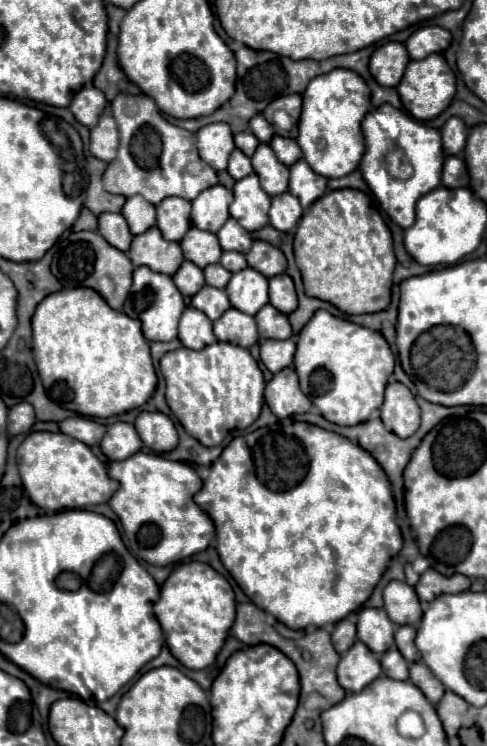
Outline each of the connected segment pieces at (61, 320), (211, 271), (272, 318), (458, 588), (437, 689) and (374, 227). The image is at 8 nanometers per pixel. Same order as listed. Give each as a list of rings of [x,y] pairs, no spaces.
[[[86,287],[62,289],[40,301],[32,317],[32,351],[48,397],[84,417],[112,417],[144,405],[156,389],[158,377],[150,357],[150,343],[142,337],[138,321],[110,309],[100,293]]]
[[[214,263],[214,265],[208,265],[204,267],[204,275],[206,275],[206,283],[212,285],[212,287],[218,287],[218,289],[224,289],[230,281],[230,271],[224,269],[220,263]]]
[[[270,303],[264,305],[254,315],[254,319],[256,319],[258,333],[262,339],[290,339],[292,337],[288,317],[284,313],[278,313],[278,309],[274,309]]]
[[[428,569],[420,575],[420,581],[414,589],[416,589],[420,601],[432,601],[434,597],[438,597],[442,593],[462,593],[468,587],[470,587],[468,577],[462,577],[458,573],[452,577],[444,577],[436,569]]]
[[[424,663],[410,665],[410,681],[436,705],[444,695],[444,685],[434,677],[434,673]]]
[[[336,189],[314,201],[294,235],[296,265],[308,297],[336,305],[342,313],[362,315],[390,305],[396,255],[392,235],[370,195],[358,189]]]

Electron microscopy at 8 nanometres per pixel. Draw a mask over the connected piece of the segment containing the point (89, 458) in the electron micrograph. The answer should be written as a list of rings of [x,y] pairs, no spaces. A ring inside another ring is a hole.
[[[34,431],[18,447],[18,471],[32,503],[44,511],[56,513],[62,509],[86,509],[88,505],[106,503],[118,489],[118,481],[110,479],[106,465],[82,441],[64,433]]]

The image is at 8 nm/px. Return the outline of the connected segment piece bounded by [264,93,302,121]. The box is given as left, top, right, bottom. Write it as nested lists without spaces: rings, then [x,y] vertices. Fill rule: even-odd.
[[[294,93],[294,95],[290,95],[290,97],[278,97],[278,99],[274,99],[274,101],[266,107],[264,117],[266,117],[268,121],[272,121],[272,113],[274,113],[276,109],[284,109],[284,111],[290,113],[294,119],[298,119],[300,113],[302,113],[302,97]]]

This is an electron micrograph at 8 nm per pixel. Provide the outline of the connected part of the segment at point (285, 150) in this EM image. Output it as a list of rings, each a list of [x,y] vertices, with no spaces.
[[[274,135],[272,141],[270,141],[270,147],[274,149],[278,161],[282,161],[284,165],[292,165],[296,163],[300,157],[302,157],[302,151],[298,147],[298,143],[294,139],[288,139],[288,137],[280,137],[280,135]]]

